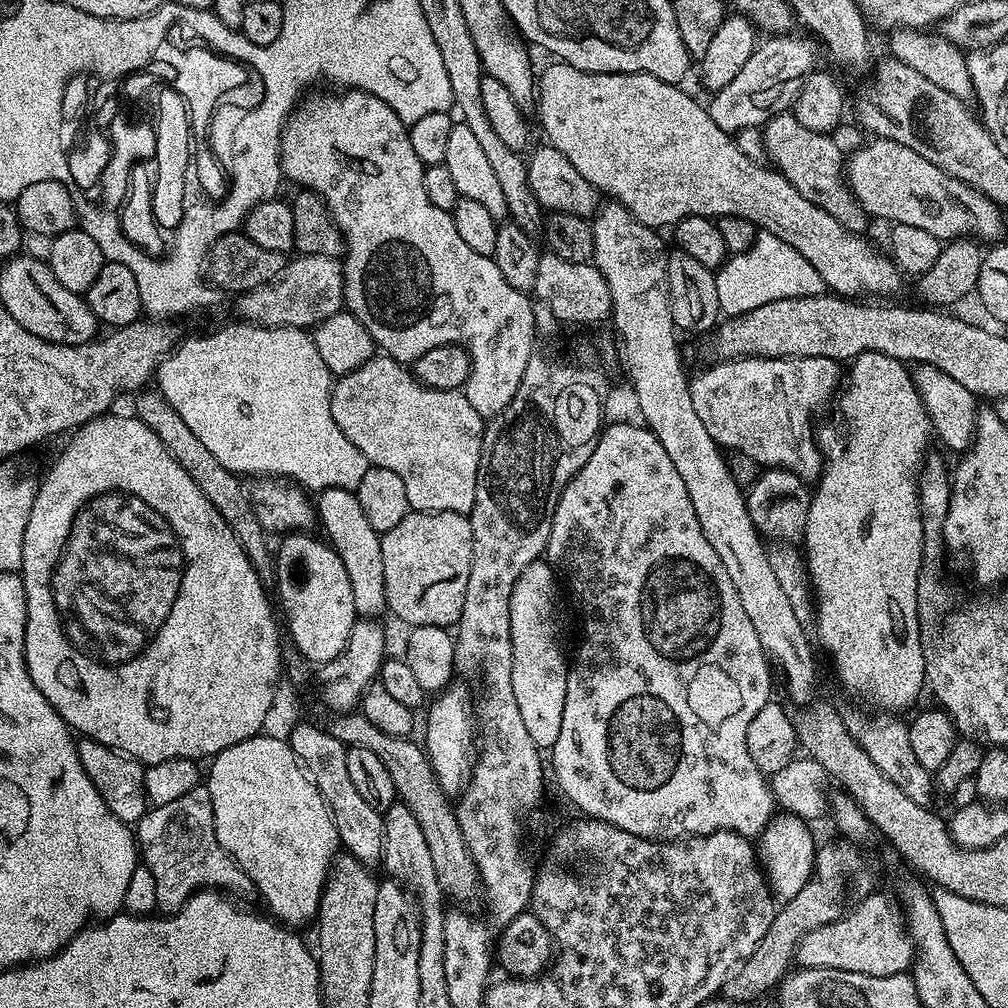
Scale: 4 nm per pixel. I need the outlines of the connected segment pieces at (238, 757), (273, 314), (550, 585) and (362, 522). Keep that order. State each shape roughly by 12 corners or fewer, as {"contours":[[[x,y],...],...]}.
{"contours":[[[287,739],[211,757],[218,842],[279,923],[317,919],[341,851]],[[297,255],[241,321],[311,330],[345,307],[337,257]],[[551,564],[510,594],[514,698],[537,748],[562,730],[570,667]],[[326,488],[314,511],[342,558],[360,618],[385,615],[381,533],[355,491]]]}

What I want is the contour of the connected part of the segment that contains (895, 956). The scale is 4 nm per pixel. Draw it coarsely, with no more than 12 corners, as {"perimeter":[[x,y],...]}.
{"perimeter":[[873,891],[806,934],[801,968],[907,973],[901,909]]}

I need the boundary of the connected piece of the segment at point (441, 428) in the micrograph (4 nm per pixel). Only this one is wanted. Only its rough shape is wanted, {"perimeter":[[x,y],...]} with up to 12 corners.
{"perimeter":[[377,354],[330,414],[411,511],[471,513],[485,417]]}

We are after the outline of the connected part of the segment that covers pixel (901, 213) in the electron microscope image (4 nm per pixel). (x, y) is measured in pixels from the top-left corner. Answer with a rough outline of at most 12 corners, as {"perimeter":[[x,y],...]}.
{"perimeter":[[869,139],[846,179],[869,217],[996,242],[1000,205],[910,146]]}

